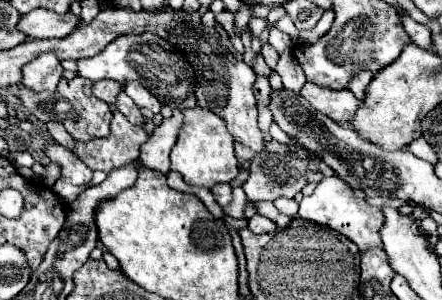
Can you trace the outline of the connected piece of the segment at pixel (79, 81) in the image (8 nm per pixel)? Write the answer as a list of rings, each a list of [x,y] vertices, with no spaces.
[[[75,77],[71,81],[67,79],[61,79],[59,87],[49,93],[49,91],[43,91],[39,95],[31,95],[31,91],[27,91],[27,87],[21,87],[19,89],[19,99],[23,101],[23,105],[41,121],[41,123],[49,123],[49,121],[57,121],[61,123],[69,135],[75,139],[75,141],[81,141],[81,143],[87,143],[91,141],[93,137],[107,137],[109,135],[109,123],[111,123],[111,109],[105,101],[97,99],[91,91],[93,83],[83,79],[83,77]]]

